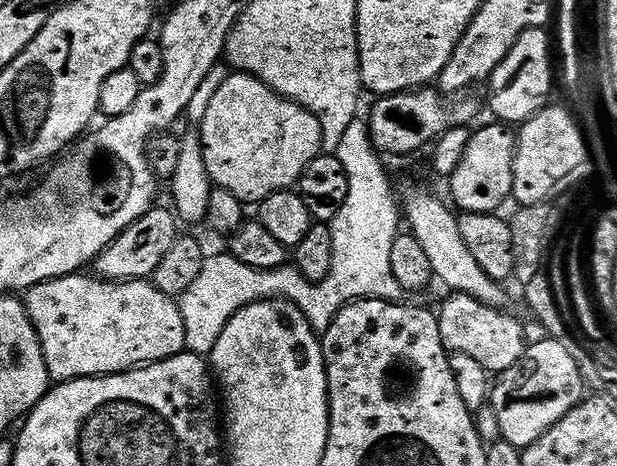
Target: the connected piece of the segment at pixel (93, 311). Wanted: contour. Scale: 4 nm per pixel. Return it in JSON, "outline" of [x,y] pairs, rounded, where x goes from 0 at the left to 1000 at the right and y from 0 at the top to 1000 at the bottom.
{"outline":[[[123,584],[49,620],[41,637],[44,674],[57,700],[84,813],[198,803],[298,758],[303,715],[292,650],[269,639],[243,603],[177,605],[141,584]]]}

